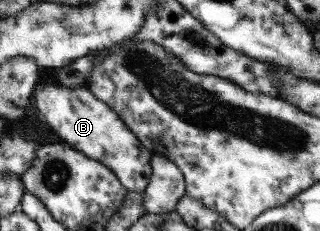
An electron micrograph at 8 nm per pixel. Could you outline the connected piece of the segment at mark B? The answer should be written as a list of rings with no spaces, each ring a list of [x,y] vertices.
[[[50,79],[46,83],[38,82],[33,89],[33,104],[44,118],[42,124],[47,124],[55,136],[60,137],[61,143],[72,147],[91,160],[96,160],[107,167],[121,186],[126,190],[143,190],[151,175],[150,155],[148,148],[144,147],[139,139],[125,126],[125,123],[110,110],[101,100],[95,99],[85,86],[75,88],[61,87]]]

